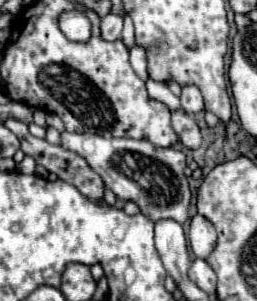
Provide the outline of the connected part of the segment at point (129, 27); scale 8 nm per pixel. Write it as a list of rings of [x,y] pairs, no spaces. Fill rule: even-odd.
[[[125,16],[125,28],[123,28],[123,44],[127,46],[127,50],[131,50],[135,46],[135,32],[133,32],[133,22],[129,16]]]

